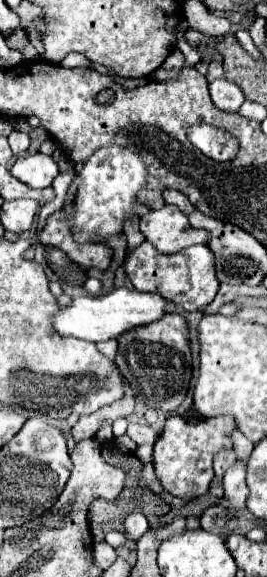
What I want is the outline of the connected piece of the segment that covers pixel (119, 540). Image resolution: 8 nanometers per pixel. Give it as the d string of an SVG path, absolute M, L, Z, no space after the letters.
M107 532L105 540L107 540L111 546L115 546L115 548L125 546L125 548L129 548L129 550L131 550L131 554L135 554L135 542L133 542L133 540L129 540L129 538L127 538L125 534L121 534L121 532Z

